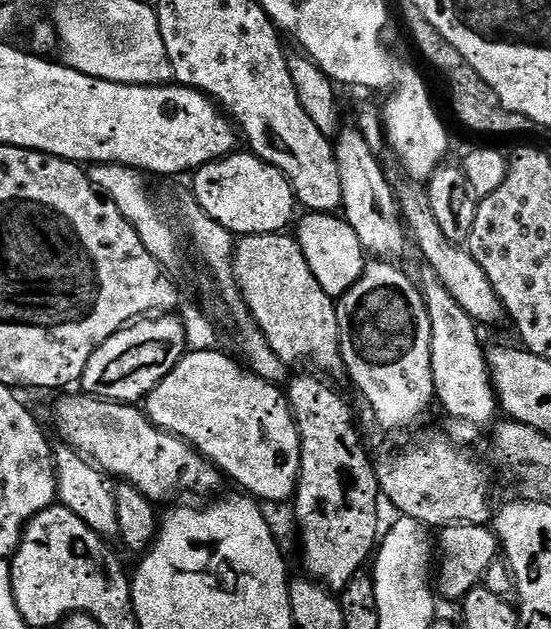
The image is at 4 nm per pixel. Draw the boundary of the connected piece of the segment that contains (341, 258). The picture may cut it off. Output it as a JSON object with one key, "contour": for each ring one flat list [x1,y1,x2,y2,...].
{"contour":[[305,213,296,224,295,238,303,249,303,257,307,257,307,265,311,265,311,273,315,273,315,281,323,285,323,293,340,297,359,281,359,277,367,262,367,253,361,247,359,237,350,223,333,213]]}

